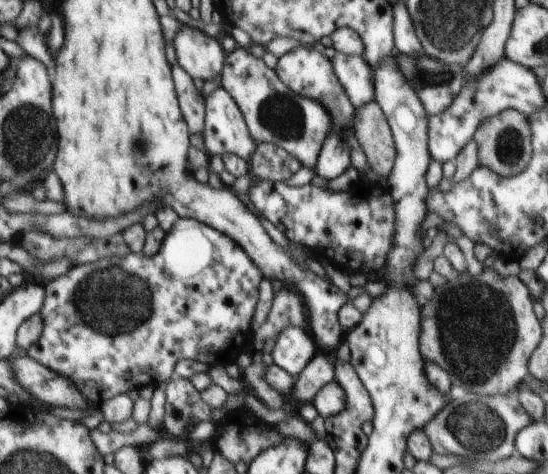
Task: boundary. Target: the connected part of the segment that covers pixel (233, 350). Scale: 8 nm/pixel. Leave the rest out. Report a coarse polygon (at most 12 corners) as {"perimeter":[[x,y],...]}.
{"perimeter":[[178,219],[44,282],[27,355],[92,406],[224,368],[262,271]]}

